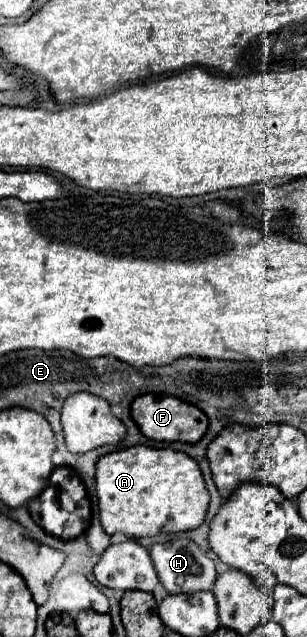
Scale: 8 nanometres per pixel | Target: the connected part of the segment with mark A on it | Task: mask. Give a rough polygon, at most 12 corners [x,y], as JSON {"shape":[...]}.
{"shape":[[144,445],[100,457],[104,531],[192,531],[210,503],[192,457]]}

